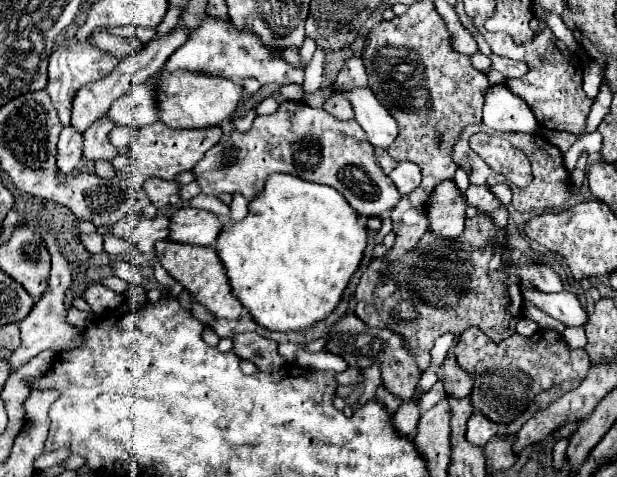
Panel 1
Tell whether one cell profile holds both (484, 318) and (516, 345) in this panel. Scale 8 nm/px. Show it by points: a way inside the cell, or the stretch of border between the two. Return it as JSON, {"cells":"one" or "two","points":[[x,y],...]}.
{"cells":"two","points":[[459,335],[462,335],[470,328],[476,327],[492,342],[499,344],[516,333]]}

